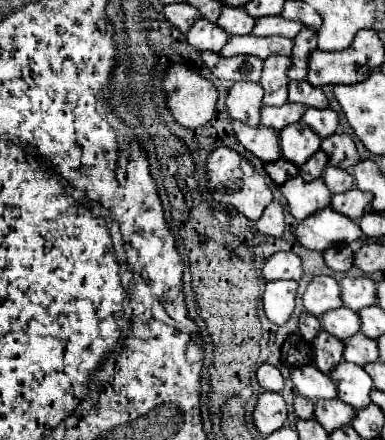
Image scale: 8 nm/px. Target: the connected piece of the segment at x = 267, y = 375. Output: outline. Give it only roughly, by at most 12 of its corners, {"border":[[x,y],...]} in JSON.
{"border":[[268,363],[256,371],[256,381],[266,391],[282,391],[284,377]]}

